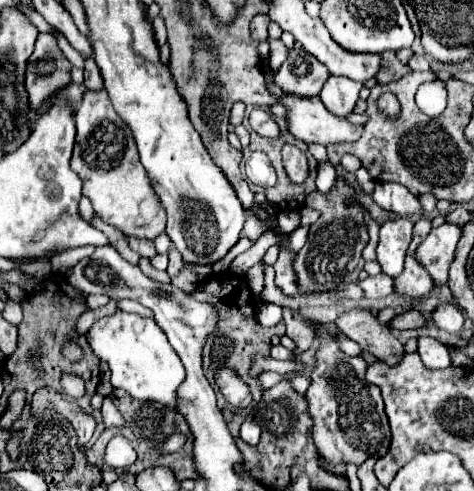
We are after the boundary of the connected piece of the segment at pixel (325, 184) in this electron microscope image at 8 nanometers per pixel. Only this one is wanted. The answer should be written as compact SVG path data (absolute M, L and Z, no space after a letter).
M329 162L319 163L317 166L316 187L317 190L326 193L329 192L336 180L336 169Z

